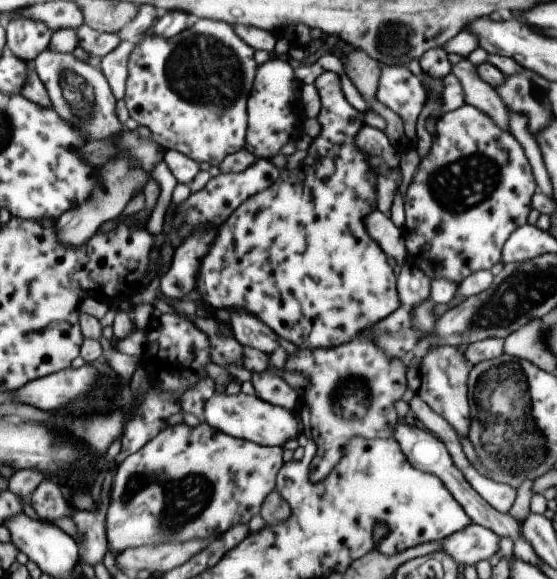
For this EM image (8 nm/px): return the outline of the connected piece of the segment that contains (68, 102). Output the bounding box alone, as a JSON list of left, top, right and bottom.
[31,46,124,140]

